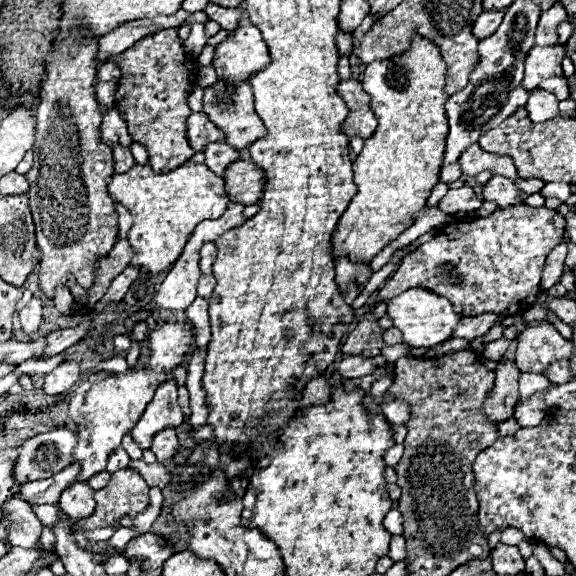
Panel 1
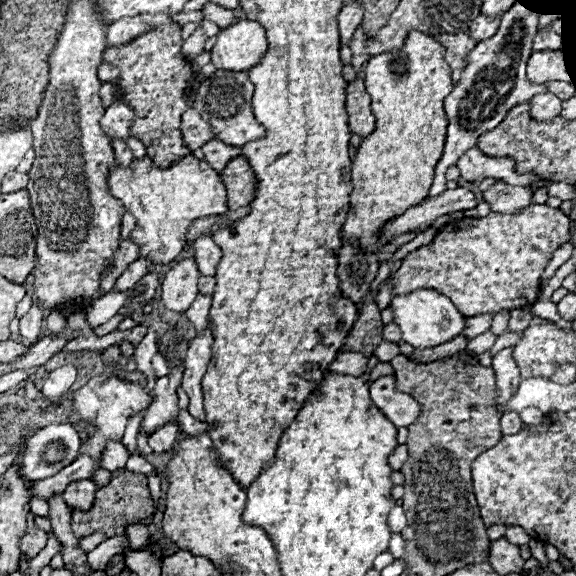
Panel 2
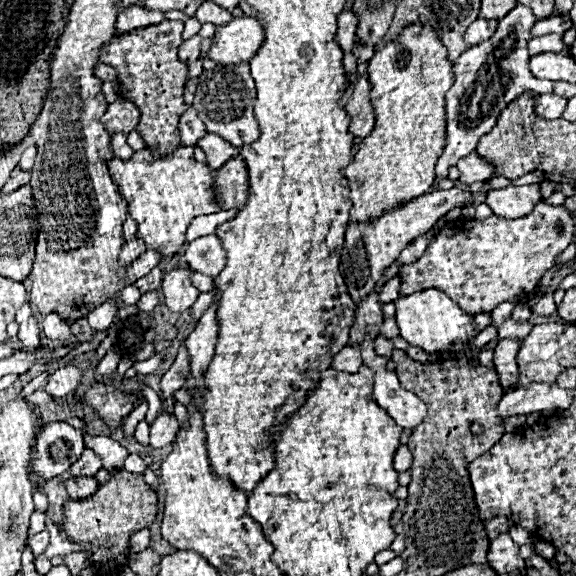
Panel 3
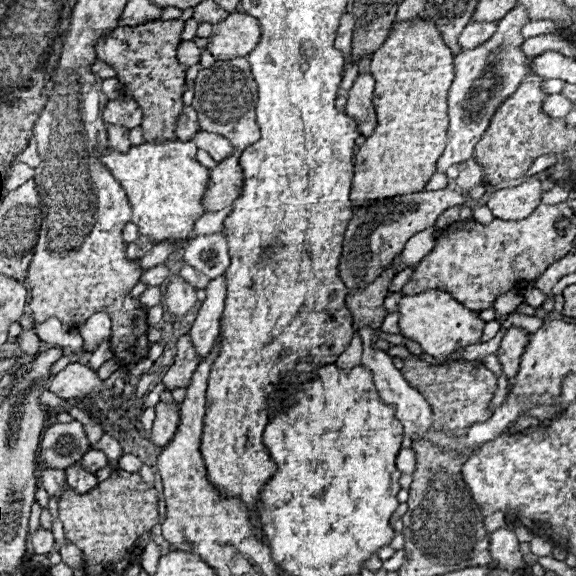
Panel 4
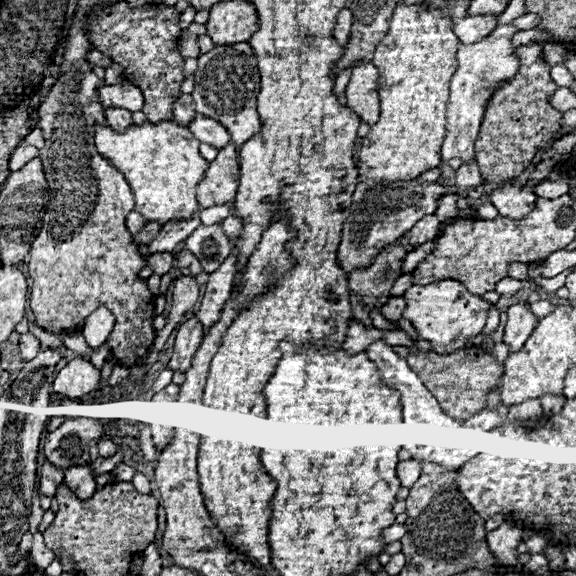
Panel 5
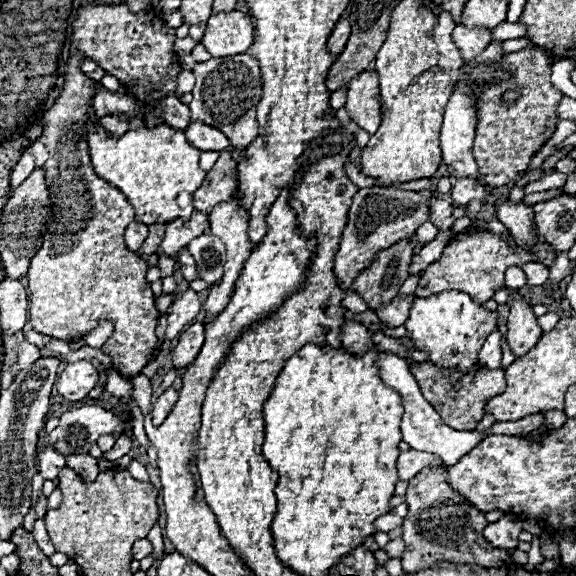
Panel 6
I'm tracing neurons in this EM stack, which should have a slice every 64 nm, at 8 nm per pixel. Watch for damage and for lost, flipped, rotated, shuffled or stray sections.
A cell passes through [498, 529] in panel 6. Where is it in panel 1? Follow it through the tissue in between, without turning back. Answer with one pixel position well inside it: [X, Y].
[505, 559]

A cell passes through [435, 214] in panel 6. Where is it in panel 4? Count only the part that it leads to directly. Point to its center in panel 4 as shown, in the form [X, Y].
[450, 216]

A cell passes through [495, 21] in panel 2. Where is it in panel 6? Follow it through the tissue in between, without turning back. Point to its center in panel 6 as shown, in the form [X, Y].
[472, 43]

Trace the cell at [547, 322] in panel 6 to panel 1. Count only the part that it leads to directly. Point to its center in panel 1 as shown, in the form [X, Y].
[496, 349]

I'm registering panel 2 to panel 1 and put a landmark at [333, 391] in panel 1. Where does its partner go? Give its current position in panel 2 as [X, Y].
[333, 391]

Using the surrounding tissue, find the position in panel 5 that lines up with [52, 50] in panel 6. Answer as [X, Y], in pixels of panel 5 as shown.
[53, 39]

